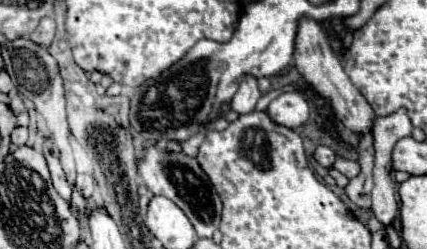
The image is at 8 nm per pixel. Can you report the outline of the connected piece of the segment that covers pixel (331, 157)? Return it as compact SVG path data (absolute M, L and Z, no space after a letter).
M317 146L317 150L315 150L315 160L323 166L323 168L329 168L329 166L333 166L333 162L337 160L337 156L335 156L335 152L331 150L331 148L327 148L327 146Z

